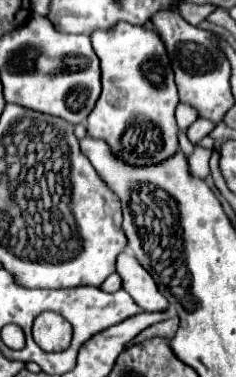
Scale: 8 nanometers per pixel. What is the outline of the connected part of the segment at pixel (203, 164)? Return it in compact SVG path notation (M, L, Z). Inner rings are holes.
M196 147L196 151L190 155L190 171L192 175L200 177L200 179L206 179L206 175L210 173L210 155L212 155L212 149L202 149L202 147Z

